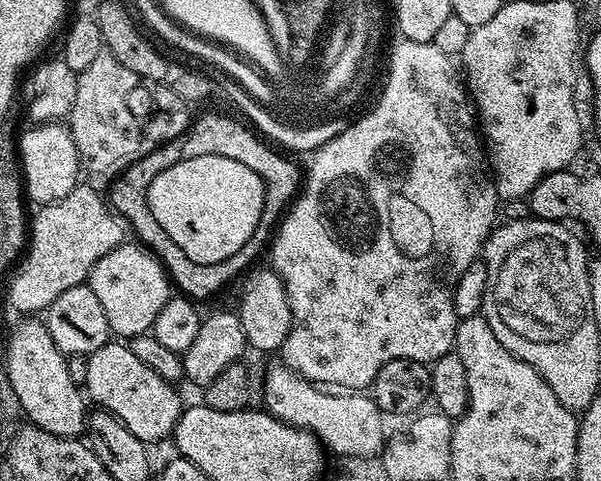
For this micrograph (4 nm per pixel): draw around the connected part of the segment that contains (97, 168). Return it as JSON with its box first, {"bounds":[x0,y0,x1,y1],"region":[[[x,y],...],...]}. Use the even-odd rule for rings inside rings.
{"bounds":[66,53,142,176],"region":[[[110,53],[99,54],[84,70],[76,75],[78,92],[74,96],[74,108],[68,113],[66,125],[72,132],[74,148],[80,157],[80,165],[92,174],[115,176],[137,157],[141,149],[142,122],[136,119],[128,97],[136,90],[138,79],[130,68],[118,64]]]}

